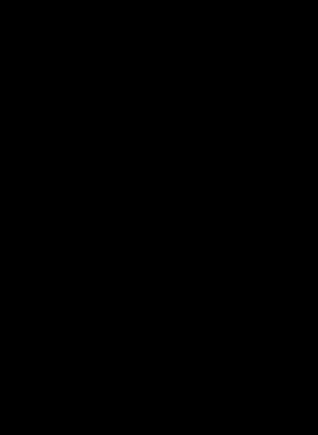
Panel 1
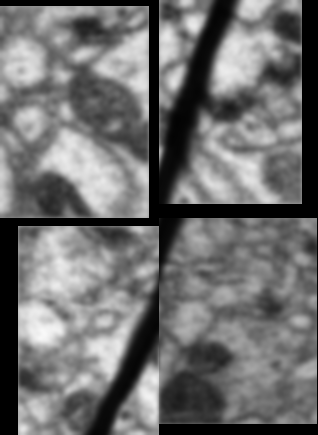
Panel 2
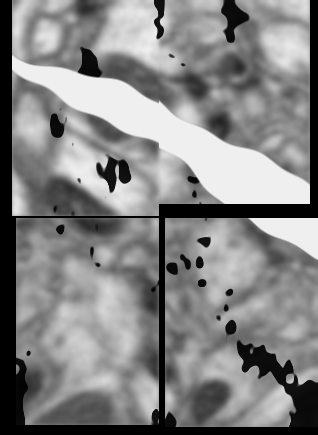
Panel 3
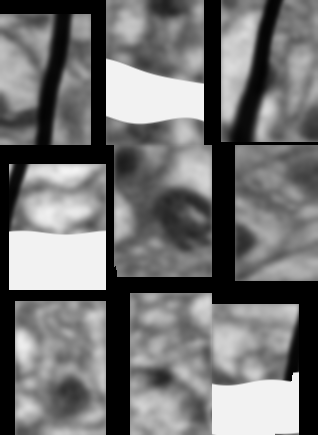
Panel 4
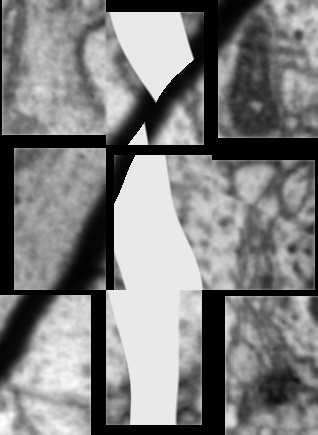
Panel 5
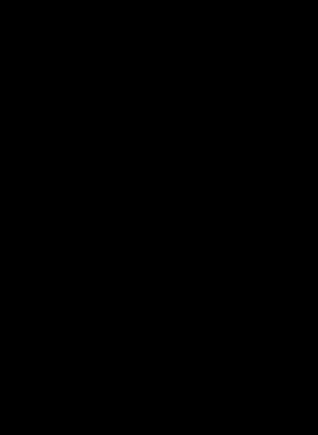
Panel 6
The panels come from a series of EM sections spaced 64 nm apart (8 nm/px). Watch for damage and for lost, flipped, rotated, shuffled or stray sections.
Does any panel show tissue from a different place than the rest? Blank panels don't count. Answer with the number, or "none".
5

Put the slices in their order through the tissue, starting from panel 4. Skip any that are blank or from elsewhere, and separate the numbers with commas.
4, 3, 2

